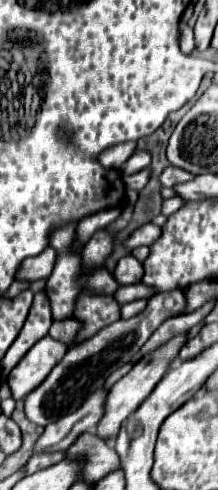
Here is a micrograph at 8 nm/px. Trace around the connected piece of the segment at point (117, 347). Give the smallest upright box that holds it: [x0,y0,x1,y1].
[23,289,187,427]

